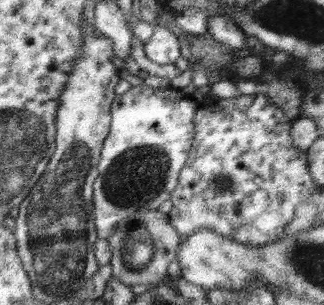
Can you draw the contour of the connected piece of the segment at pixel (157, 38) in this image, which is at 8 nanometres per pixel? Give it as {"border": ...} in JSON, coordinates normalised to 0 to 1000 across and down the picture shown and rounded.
{"border":[[[475,79],[475,108],[444,141],[444,170],[478,207],[537,210],[559,187],[552,131],[549,111],[534,111],[515,89]]]}

